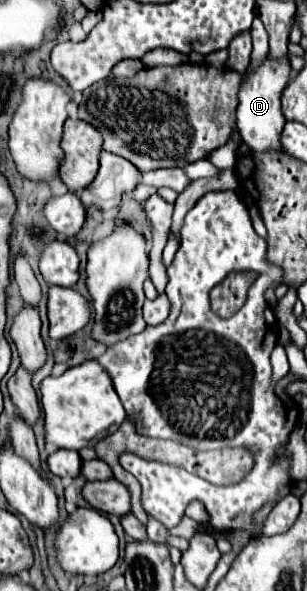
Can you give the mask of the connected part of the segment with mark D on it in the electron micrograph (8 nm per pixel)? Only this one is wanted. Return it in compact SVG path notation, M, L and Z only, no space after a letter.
M263 59L261 67L251 75L251 79L241 87L239 91L239 107L237 107L237 127L245 141L245 145L253 153L285 153L281 145L281 131L285 125L285 117L281 113L281 91L289 83L289 61L285 63L269 63L269 59Z

